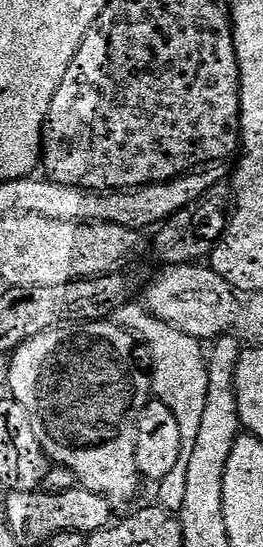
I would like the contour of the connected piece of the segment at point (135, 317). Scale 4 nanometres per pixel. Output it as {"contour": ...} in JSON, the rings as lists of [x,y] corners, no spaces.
{"contour":[[[141,303],[121,304],[114,312],[112,319],[114,323],[137,337],[141,343],[143,340],[150,347],[150,360],[154,363],[154,372],[152,371],[153,395],[162,400],[164,406],[168,406],[168,410],[172,410],[172,414],[176,414],[176,422],[180,425],[180,459],[176,461],[176,466],[166,477],[157,481],[156,488],[158,488],[157,503],[167,512],[181,513],[184,506],[184,482],[188,479],[188,458],[192,458],[192,446],[196,446],[196,433],[200,431],[200,417],[204,415],[204,402],[208,402],[207,357],[204,355],[203,345],[199,341],[193,340],[188,334],[168,326],[168,322],[153,316]]]}

